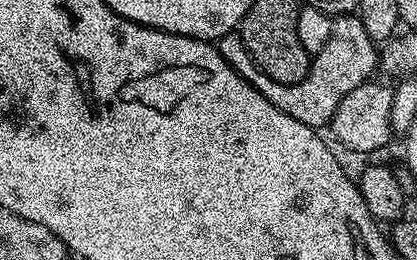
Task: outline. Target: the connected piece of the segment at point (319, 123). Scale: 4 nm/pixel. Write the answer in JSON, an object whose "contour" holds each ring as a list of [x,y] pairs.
{"contour":[[[335,16],[329,24],[330,33],[327,34],[322,49],[313,53],[308,74],[295,84],[281,84],[260,71],[246,47],[242,45],[242,37],[237,31],[218,37],[216,47],[224,62],[228,62],[228,66],[232,66],[232,70],[236,70],[236,74],[243,76],[256,90],[260,90],[260,94],[264,94],[264,98],[268,98],[268,102],[272,102],[276,110],[284,110],[288,118],[296,118],[296,122],[304,122],[304,126],[322,130],[336,114],[336,106],[340,106],[340,102],[344,102],[344,98],[352,94],[356,86],[367,83],[373,77],[370,75],[374,68],[376,72],[380,64],[376,41],[368,34],[368,30],[364,30],[359,16]]]}

